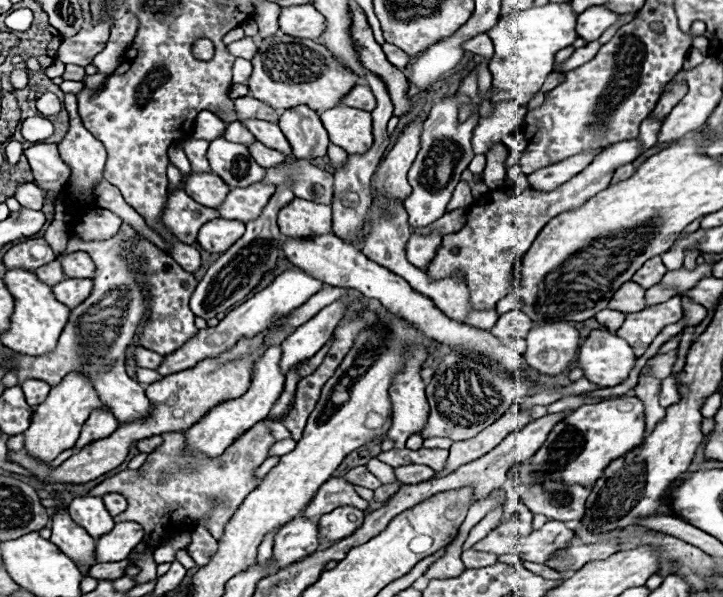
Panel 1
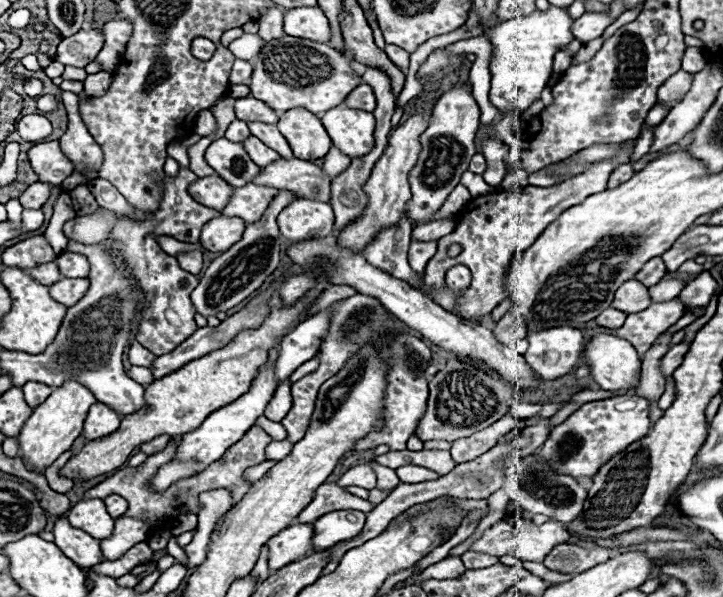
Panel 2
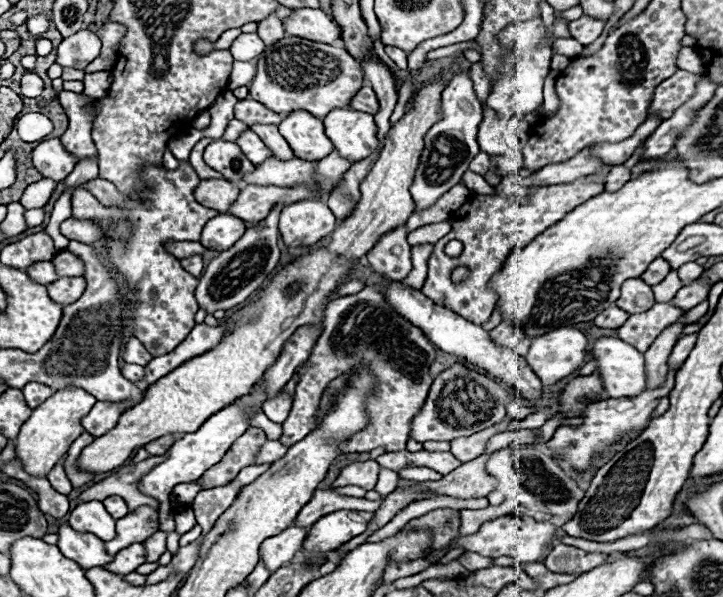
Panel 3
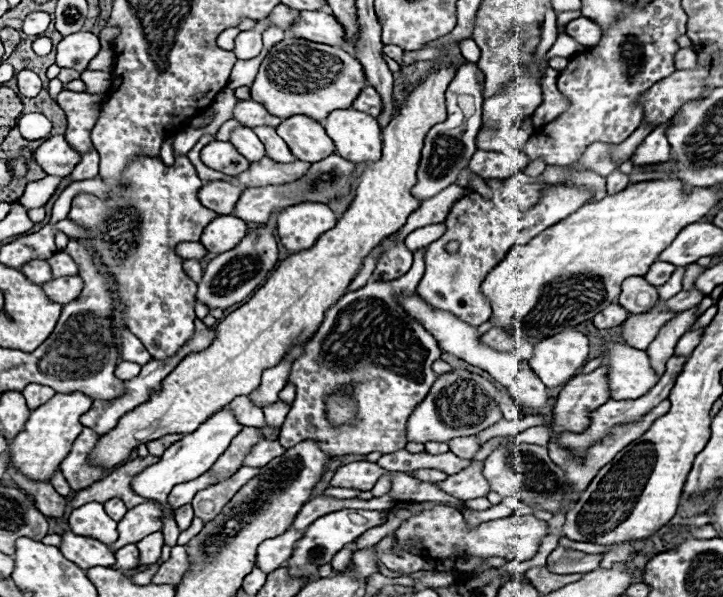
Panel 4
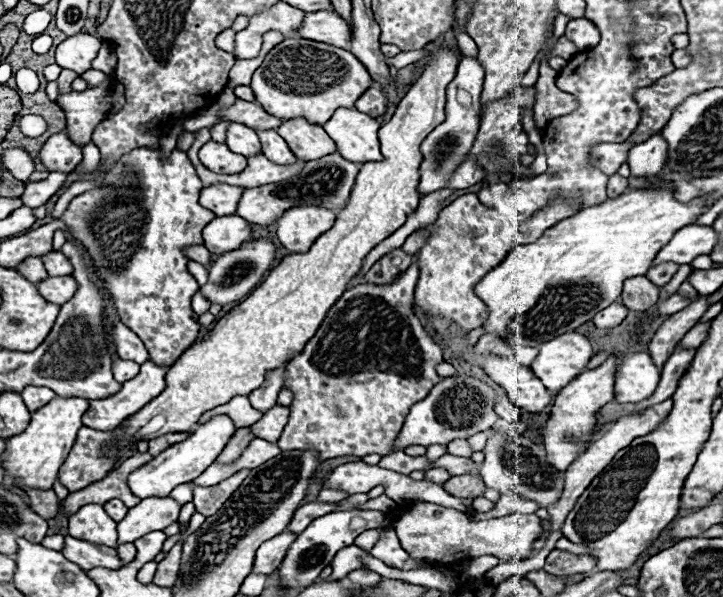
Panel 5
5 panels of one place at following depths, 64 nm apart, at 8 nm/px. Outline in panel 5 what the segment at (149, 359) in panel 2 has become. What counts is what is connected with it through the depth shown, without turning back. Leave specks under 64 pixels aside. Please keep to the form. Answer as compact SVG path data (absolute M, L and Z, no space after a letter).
M116 322L114 330L112 330L112 338L114 338L116 352L118 352L120 358L136 360L138 364L148 360L148 352L144 348L142 340L130 328L126 328L122 322Z

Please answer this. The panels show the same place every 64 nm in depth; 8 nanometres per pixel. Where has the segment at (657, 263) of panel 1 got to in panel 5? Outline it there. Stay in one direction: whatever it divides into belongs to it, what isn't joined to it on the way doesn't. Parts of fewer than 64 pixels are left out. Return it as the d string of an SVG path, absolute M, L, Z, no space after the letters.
M658 264L648 270L648 280L652 280L656 286L668 284L672 276L678 272L678 264Z

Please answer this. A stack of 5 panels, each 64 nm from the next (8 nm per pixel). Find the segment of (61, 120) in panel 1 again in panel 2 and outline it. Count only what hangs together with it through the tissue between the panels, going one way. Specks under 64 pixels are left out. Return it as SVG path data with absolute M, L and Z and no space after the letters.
M60 101L60 105L57 110L45 113L44 116L50 120L53 126L53 134L46 137L45 141L59 140L68 126L67 112L62 102Z

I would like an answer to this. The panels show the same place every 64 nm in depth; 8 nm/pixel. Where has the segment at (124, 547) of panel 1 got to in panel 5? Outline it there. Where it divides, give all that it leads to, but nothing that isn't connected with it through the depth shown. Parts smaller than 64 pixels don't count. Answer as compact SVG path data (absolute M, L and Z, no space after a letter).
M170 496L144 498L138 506L128 510L122 522L118 522L118 544L134 542L148 532L164 530L166 526L178 522L180 508L182 504L176 504Z

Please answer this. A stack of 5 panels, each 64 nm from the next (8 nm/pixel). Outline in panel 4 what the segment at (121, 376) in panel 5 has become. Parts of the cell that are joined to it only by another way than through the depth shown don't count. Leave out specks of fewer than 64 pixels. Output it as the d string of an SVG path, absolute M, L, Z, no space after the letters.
M122 360L122 362L116 366L116 376L118 376L120 380L130 380L132 376L138 376L138 374L140 374L140 368L142 368L142 366L138 366L138 364L134 364L134 362Z

